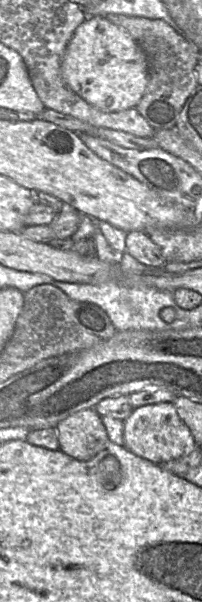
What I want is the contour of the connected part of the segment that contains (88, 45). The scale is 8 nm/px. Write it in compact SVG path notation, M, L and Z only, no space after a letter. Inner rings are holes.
M105 16L87 17L77 27L61 62L66 84L87 103L102 112L134 108L147 85L147 58L140 46L123 28Z

